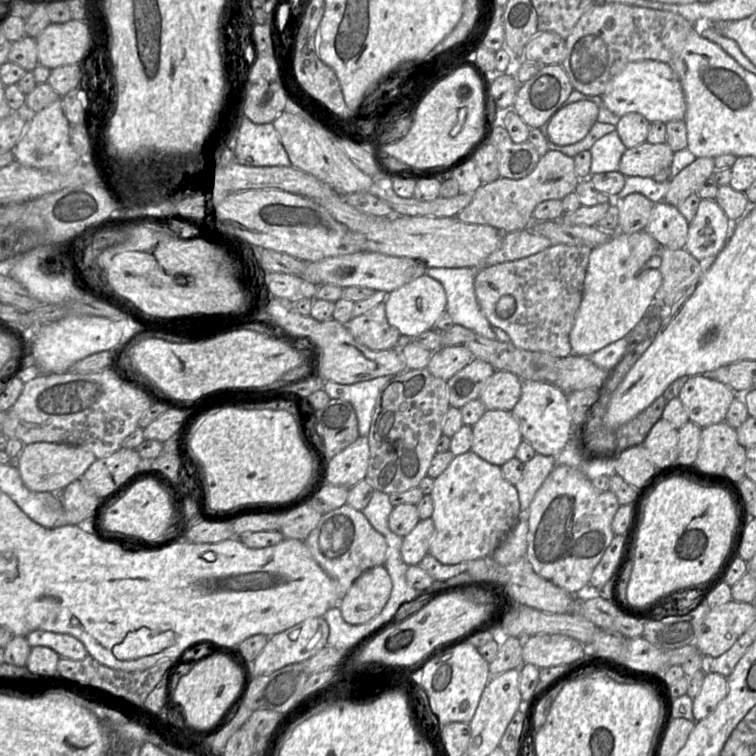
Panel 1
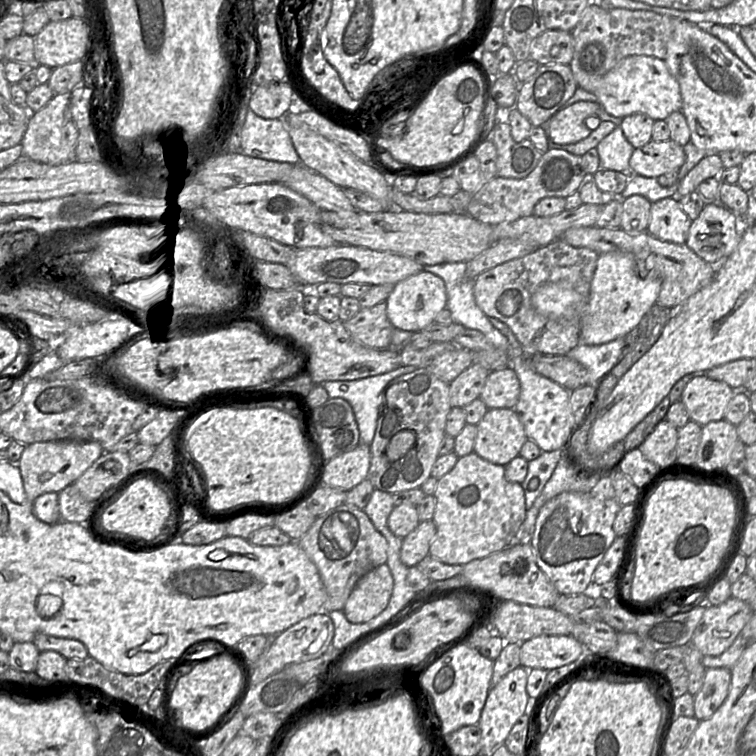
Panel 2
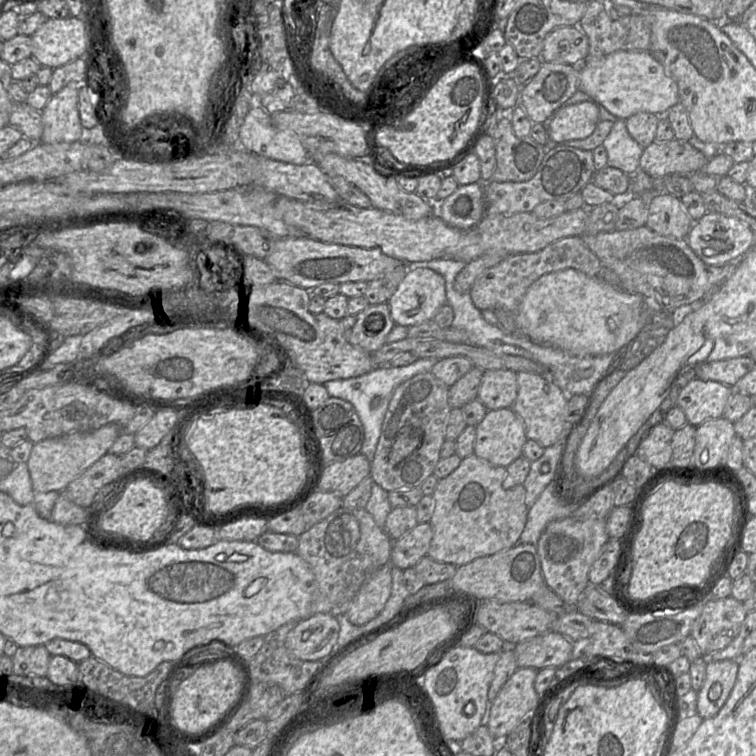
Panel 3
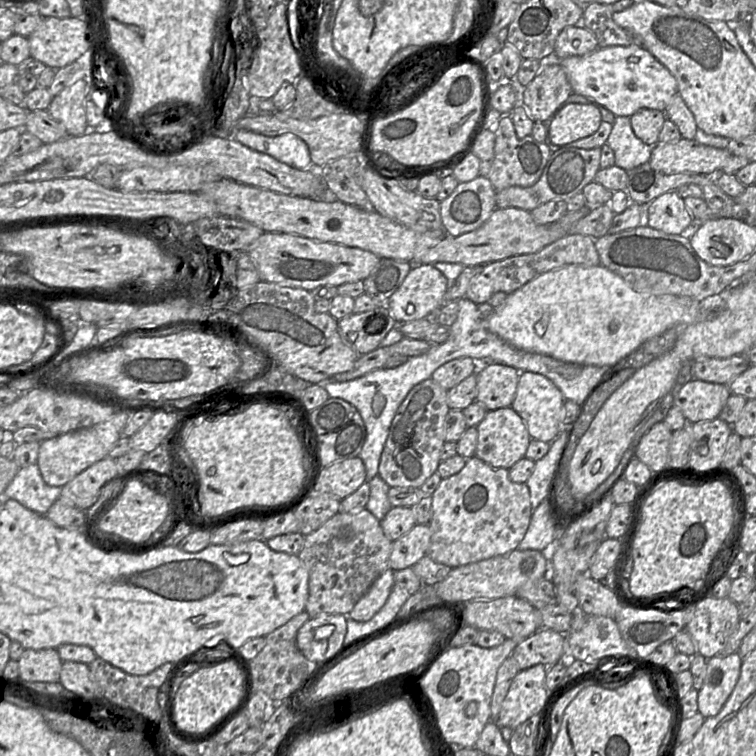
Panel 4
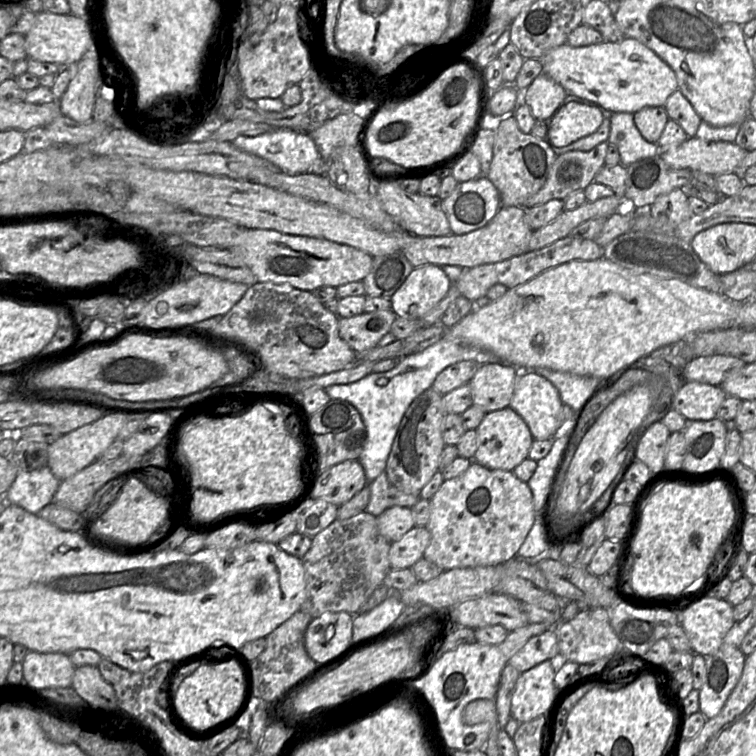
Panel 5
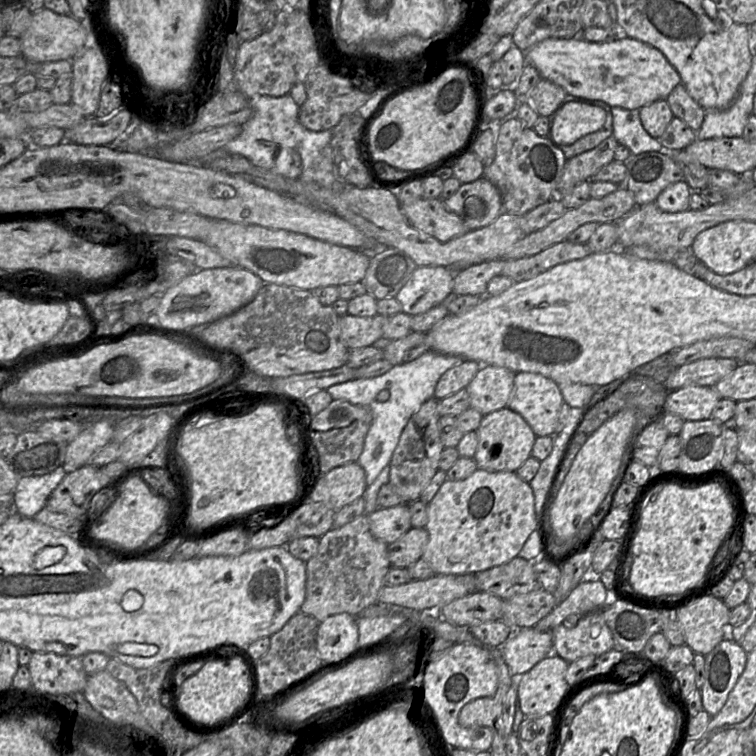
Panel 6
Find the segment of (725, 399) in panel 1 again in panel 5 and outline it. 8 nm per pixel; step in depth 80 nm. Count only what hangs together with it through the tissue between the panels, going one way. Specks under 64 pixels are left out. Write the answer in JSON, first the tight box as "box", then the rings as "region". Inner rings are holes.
{"box":[672,382,728,421],"region":[[[684,382],[676,392],[672,408],[687,421],[717,418],[717,411],[728,395],[721,386],[700,382]]]}

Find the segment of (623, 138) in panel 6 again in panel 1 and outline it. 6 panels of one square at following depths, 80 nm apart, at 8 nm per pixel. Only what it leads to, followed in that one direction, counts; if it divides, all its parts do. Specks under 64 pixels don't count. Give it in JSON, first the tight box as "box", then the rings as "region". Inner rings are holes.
{"box":[589,130,626,174],"region":[[[616,130],[598,139],[589,149],[590,174],[618,171],[621,157],[626,149]]]}

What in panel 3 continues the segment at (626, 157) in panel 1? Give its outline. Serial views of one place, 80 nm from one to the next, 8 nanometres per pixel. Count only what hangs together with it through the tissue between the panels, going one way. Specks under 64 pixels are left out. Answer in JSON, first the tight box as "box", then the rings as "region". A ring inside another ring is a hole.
{"box":[639,139,708,177],"region":[[[672,139],[654,140],[644,148],[639,166],[652,177],[670,174],[691,175],[700,172],[708,158],[688,141]]]}

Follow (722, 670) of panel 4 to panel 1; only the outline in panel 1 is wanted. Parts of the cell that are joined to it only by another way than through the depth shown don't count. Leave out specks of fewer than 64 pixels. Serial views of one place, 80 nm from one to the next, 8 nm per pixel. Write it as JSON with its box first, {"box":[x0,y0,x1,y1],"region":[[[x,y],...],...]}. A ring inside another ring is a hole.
{"box":[693,674,728,721],"region":[[[706,674],[703,685],[693,698],[693,714],[695,721],[709,716],[728,692],[727,677],[718,674]]]}

